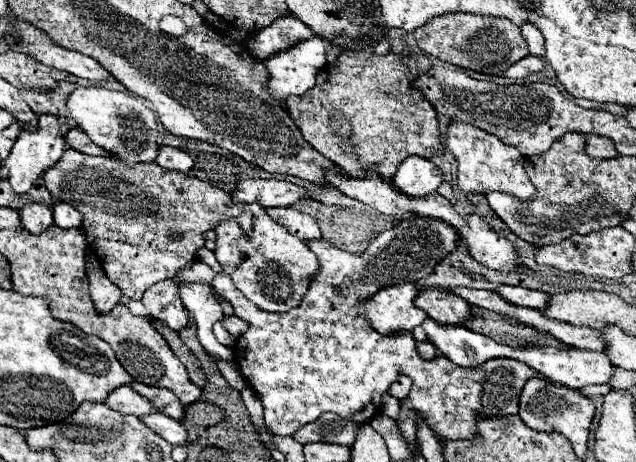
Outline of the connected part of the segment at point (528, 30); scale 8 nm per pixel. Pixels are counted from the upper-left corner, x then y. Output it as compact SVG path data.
M522 25L522 37L528 43L530 55L536 55L536 57L544 55L544 37L542 33L538 33L538 29L534 29L534 25Z

